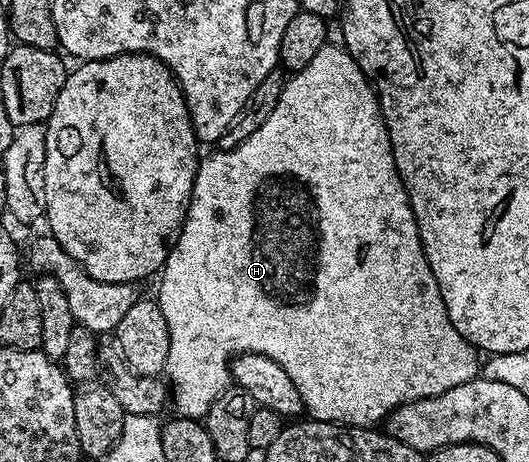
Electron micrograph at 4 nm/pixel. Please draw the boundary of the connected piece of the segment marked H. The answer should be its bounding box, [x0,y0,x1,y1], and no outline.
[157,44,480,425]

